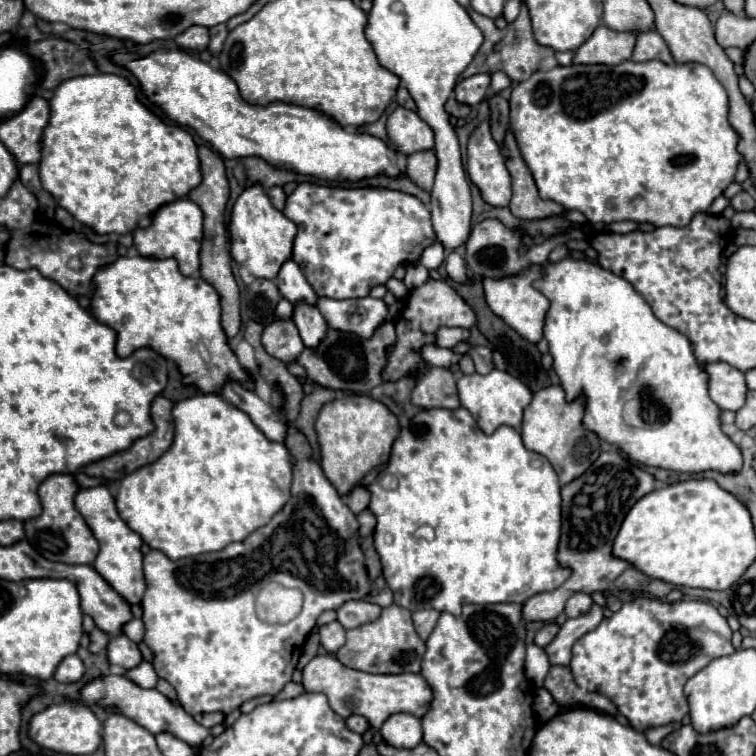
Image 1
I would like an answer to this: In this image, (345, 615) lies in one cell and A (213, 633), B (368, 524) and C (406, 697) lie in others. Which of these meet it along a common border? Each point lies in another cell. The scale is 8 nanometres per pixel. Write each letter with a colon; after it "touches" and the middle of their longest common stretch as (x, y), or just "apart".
A: touches (350, 600)
B: apart
C: apart

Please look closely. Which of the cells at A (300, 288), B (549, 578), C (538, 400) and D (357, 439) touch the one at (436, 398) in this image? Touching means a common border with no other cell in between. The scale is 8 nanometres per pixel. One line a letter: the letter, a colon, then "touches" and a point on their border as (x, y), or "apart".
A: apart
B: touches (441, 407)
C: apart
D: apart

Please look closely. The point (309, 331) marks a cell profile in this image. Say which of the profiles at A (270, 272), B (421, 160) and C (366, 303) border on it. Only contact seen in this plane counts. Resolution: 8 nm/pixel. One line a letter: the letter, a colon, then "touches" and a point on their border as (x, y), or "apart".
A: apart
B: apart
C: touches (322, 315)

